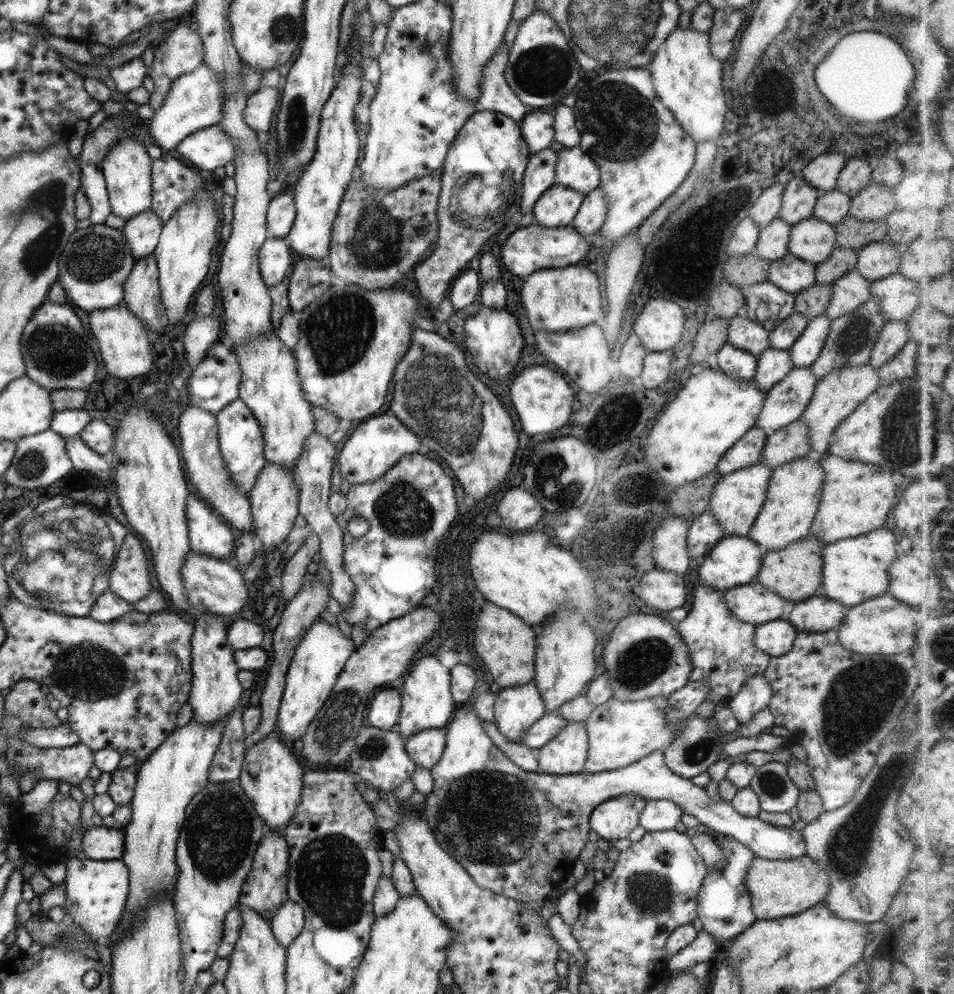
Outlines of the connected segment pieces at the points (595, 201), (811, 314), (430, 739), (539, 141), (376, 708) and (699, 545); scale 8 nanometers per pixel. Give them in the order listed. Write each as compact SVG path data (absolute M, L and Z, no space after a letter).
M598 188L591 190L591 192L585 195L571 221L573 229L583 238L588 239L597 230L600 230L603 220L605 220L605 210L607 210L607 207L605 207L603 194Z
M813 284L794 294L794 312L811 320L824 314L832 295L832 287L827 284Z
M425 729L411 733L404 742L407 755L416 767L431 770L445 748L445 729Z
M542 109L527 113L519 122L521 136L531 155L539 150L549 149L554 141L553 119L551 109Z
M383 688L368 703L366 718L370 726L392 730L400 712L400 694L396 689Z
M703 511L688 524L686 552L691 558L702 559L724 537L723 528L717 524L713 514Z

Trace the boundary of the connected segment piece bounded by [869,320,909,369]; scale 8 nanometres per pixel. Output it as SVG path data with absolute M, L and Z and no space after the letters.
M886 321L870 352L871 368L878 369L889 362L907 340L909 340L909 332L905 321Z

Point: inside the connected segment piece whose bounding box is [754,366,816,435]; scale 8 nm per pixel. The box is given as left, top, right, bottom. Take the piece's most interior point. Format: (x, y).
(784, 403)

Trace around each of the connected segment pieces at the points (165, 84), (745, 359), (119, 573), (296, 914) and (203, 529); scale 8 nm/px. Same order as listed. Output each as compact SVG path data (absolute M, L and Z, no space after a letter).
M175 24L154 48L153 61L146 75L154 86L148 104L157 109L175 78L193 71L202 63L203 46L196 31Z
M727 342L715 353L715 360L714 366L731 378L747 382L754 377L756 357Z
M128 533L121 547L115 550L108 570L108 590L129 604L137 602L152 589L145 553L143 542Z
M287 900L283 902L268 922L275 941L286 948L299 935L304 925L303 910Z
M191 492L185 502L189 549L195 555L225 560L234 550L233 532L219 521L217 513L198 495Z

